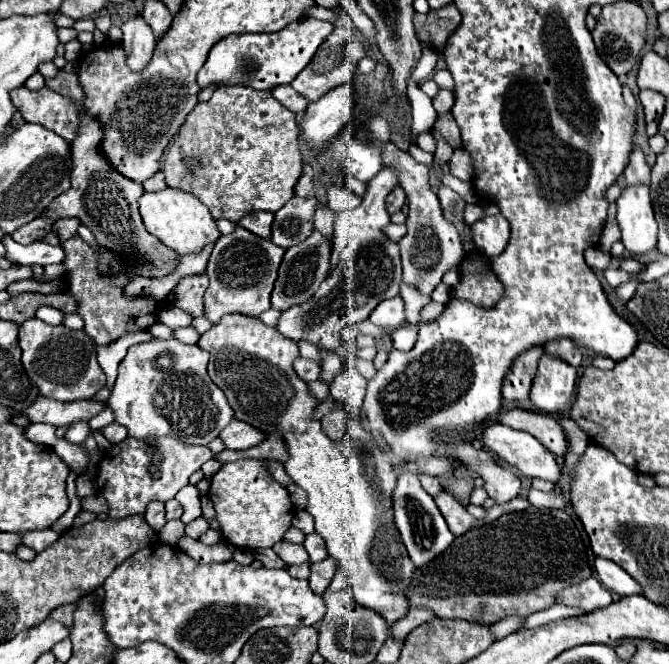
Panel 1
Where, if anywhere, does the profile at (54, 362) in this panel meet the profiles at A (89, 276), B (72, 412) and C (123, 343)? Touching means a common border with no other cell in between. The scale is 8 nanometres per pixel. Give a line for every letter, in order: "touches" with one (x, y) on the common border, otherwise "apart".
A: touches (91, 337)
B: touches (65, 401)
C: touches (101, 366)

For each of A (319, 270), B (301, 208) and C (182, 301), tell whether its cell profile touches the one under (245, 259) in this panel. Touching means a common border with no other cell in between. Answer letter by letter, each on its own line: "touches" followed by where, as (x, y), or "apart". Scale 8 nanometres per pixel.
A: touches (276, 279)
B: touches (277, 244)
C: touches (205, 292)

